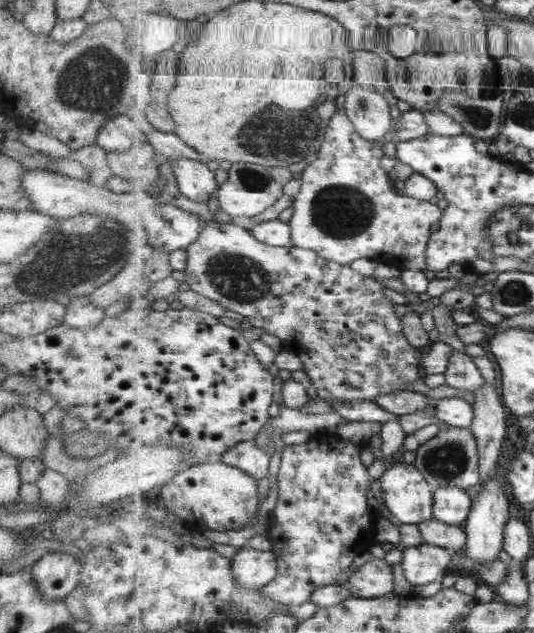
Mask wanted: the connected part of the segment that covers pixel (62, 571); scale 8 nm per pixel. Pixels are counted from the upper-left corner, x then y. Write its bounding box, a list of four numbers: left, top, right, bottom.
[29,552,80,600]

